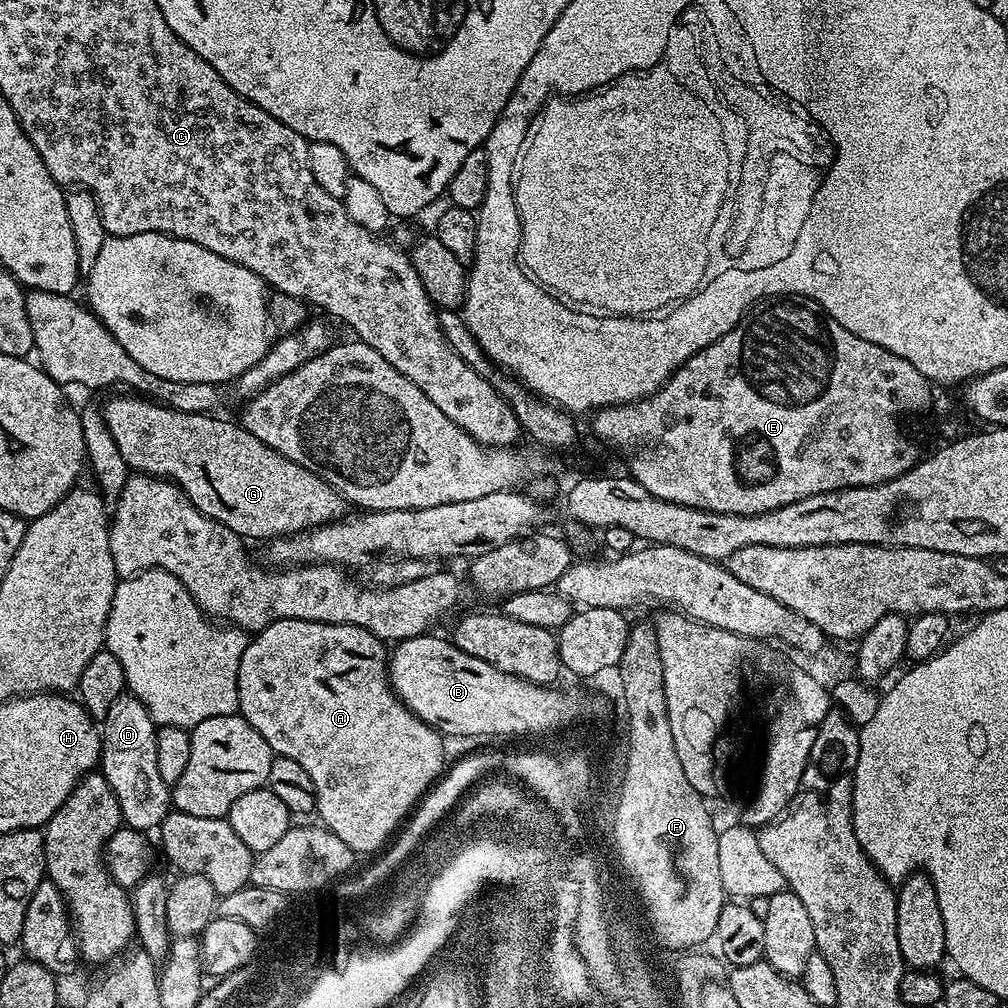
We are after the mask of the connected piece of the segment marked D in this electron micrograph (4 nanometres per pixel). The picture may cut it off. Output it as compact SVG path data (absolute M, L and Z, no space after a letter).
M131 694L119 696L102 720L99 767L106 782L110 782L110 790L114 790L114 798L118 798L121 821L142 833L147 833L148 828L159 829L172 808L170 785L162 782L162 774L158 774L157 727L146 706Z

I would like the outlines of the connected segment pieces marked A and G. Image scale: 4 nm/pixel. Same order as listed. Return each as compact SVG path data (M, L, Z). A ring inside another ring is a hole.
M279 620L262 631L255 633L249 639L246 650L242 654L242 662L238 662L238 702L240 703L239 715L244 721L272 747L276 756L294 758L306 774L314 782L316 791L316 812L321 816L323 827L329 828L350 850L357 854L363 852L379 853L395 837L404 821L412 815L413 808L420 803L420 799L428 793L429 788L440 779L445 771L444 743L445 737L436 729L431 728L426 722L416 717L407 706L401 702L392 691L392 681L388 678L389 649L385 641L379 640L370 630L353 624L323 624L313 620Z
M139 394L126 395L128 396L116 396L113 400L108 401L105 406L102 406L102 413L104 424L113 436L114 445L118 448L118 454L125 459L129 469L136 474L159 476L162 480L173 481L187 494L190 502L199 512L206 514L211 520L222 522L222 526L234 530L234 534L238 534L245 541L264 540L263 542L271 542L281 536L293 536L296 532L306 532L313 528L320 528L324 524L331 524L332 521L339 520L345 515L346 501L340 497L338 490L334 490L334 486L330 486L322 478L318 478L318 474L306 470L306 466L298 466L298 462L290 462L290 458L278 454L278 450L266 446L266 442L258 442L258 438L254 438L254 434L250 434L250 430L246 430L243 424L235 419L232 419L233 421L215 420L217 417L207 412L179 412L178 409L153 402Z

